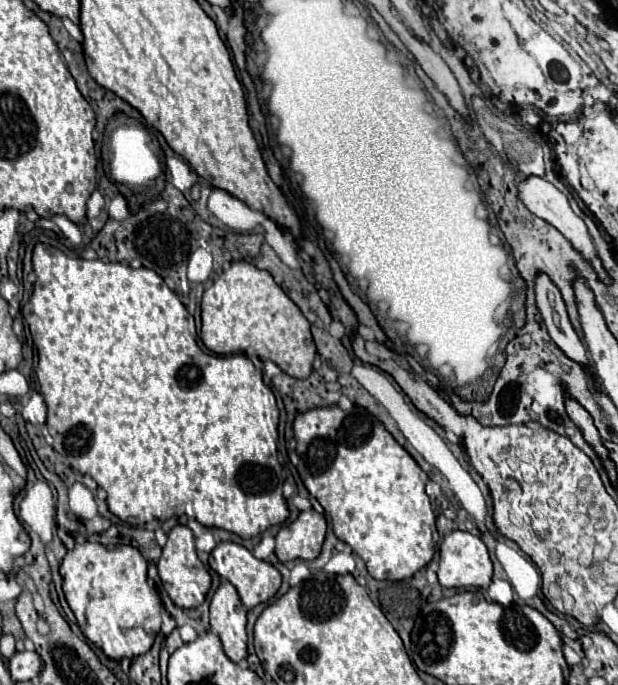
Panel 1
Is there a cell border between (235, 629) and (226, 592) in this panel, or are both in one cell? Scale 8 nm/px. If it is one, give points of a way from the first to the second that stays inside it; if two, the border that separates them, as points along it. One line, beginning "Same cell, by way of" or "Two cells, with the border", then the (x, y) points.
Same cell, by way of (236, 625), (223, 622)

